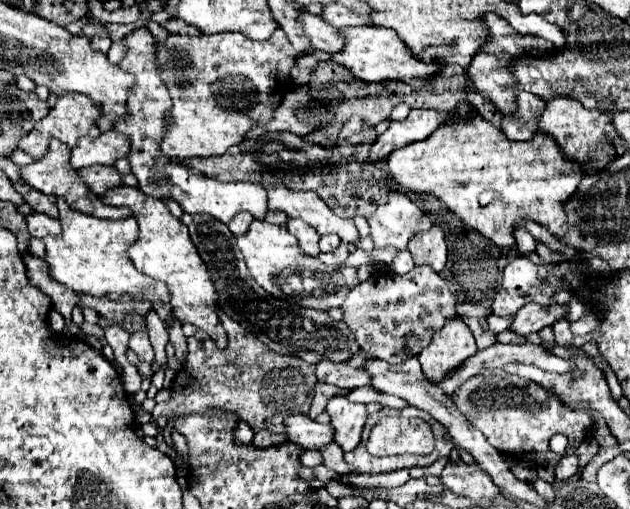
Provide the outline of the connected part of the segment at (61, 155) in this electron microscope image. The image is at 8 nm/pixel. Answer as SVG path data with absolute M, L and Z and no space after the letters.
M51 139L49 153L43 159L35 161L29 167L21 167L21 177L27 185L35 187L41 193L55 195L55 197L65 197L67 205L75 211L81 211L81 213L87 213L87 215L93 215L93 217L103 217L103 219L133 217L133 213L129 209L119 209L119 207L111 207L111 205L101 203L101 197L93 195L93 191L89 191L89 187L85 187L85 183L81 183L81 177L77 175L77 169L69 167L69 147L61 141L57 141L57 139Z

